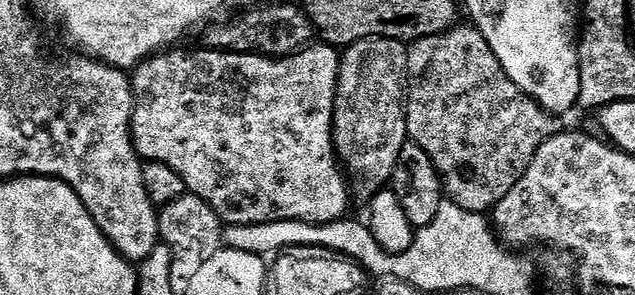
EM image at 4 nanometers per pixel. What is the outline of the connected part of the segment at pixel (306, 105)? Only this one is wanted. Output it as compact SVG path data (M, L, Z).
M318 41L292 55L281 57L217 49L178 50L182 49L167 49L155 53L132 71L134 116L130 122L130 134L134 136L134 148L143 160L163 163L176 169L176 173L184 177L187 192L199 195L222 218L223 224L229 226L231 223L234 227L258 227L261 223L277 225L284 221L292 221L295 225L336 223L349 212L346 210L350 207L350 199L352 200L352 187L344 174L338 153L334 150L334 102L338 92L338 70L342 64L339 48Z

